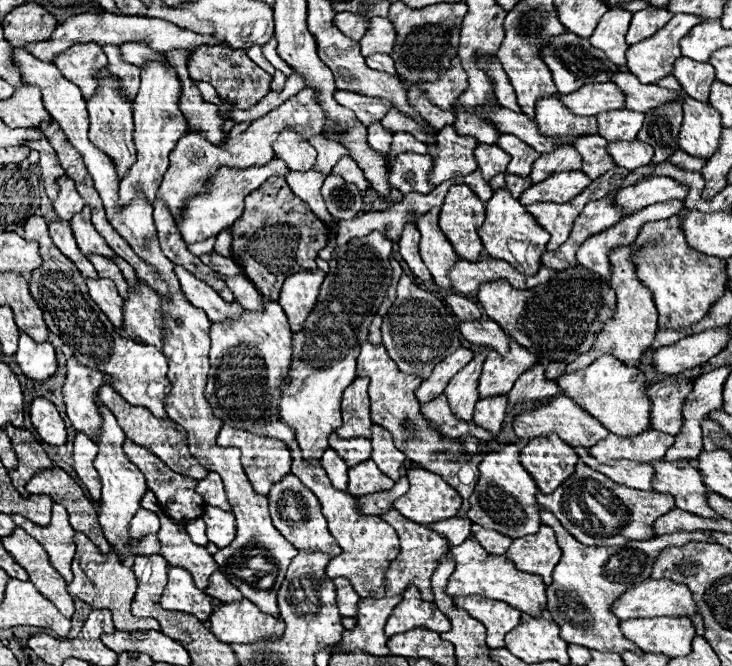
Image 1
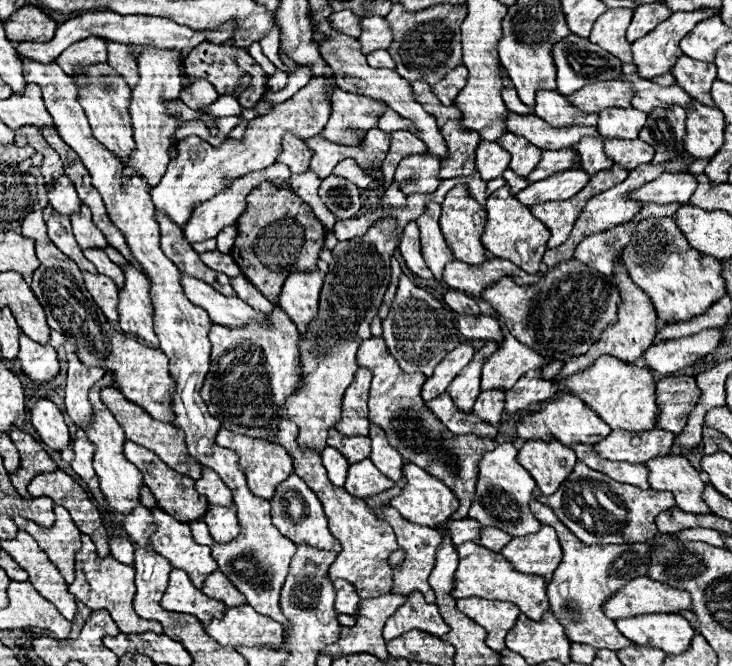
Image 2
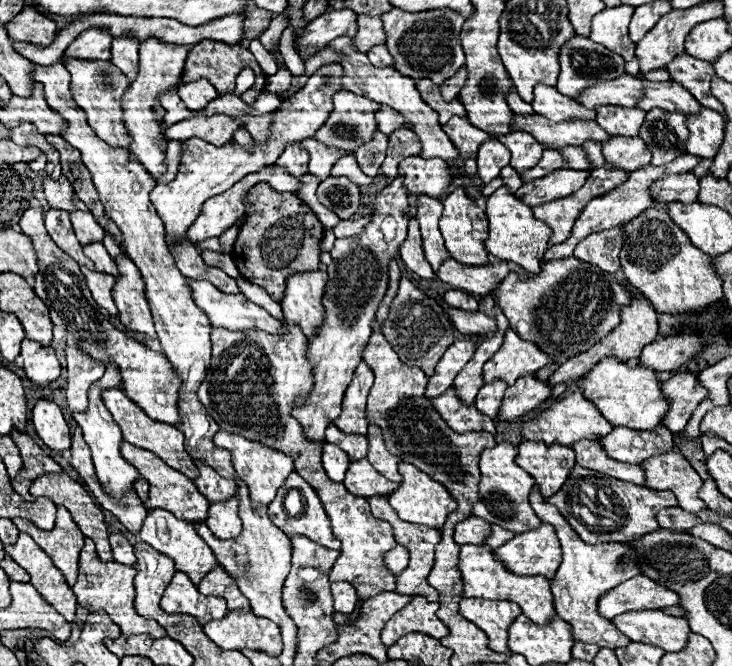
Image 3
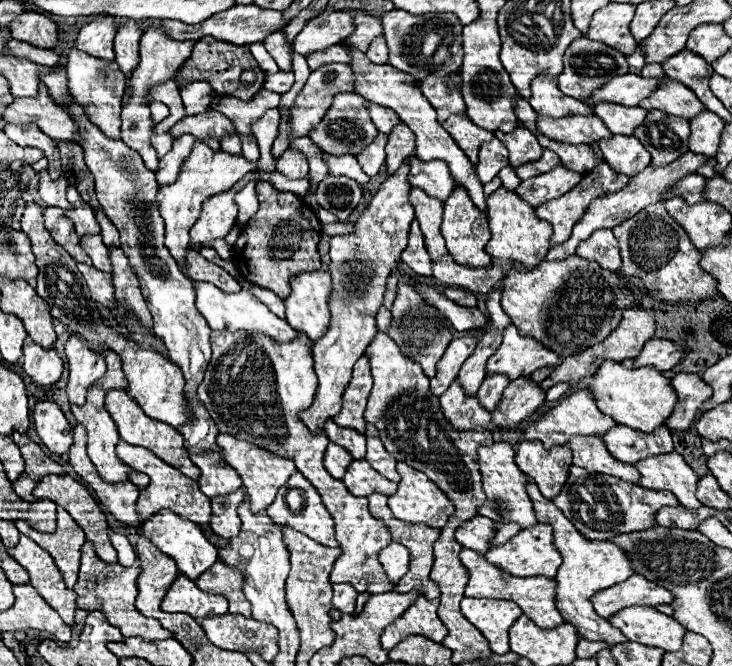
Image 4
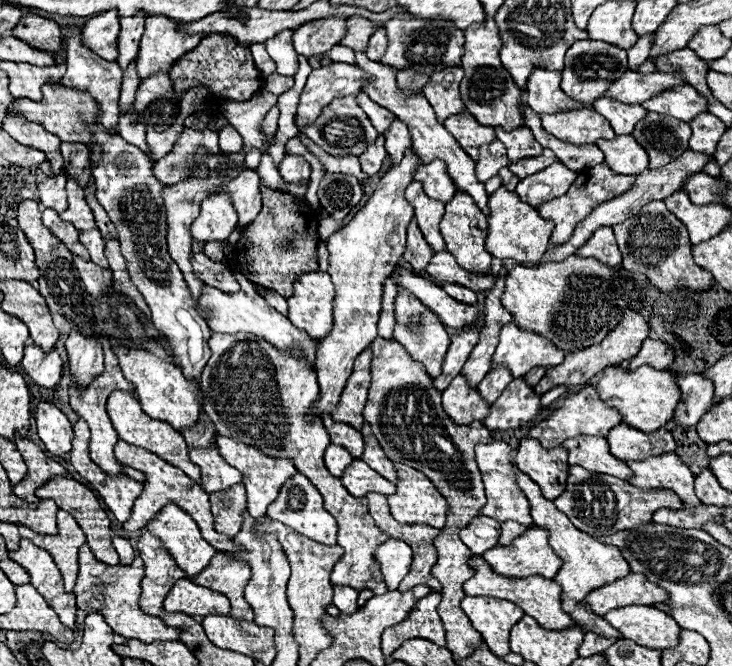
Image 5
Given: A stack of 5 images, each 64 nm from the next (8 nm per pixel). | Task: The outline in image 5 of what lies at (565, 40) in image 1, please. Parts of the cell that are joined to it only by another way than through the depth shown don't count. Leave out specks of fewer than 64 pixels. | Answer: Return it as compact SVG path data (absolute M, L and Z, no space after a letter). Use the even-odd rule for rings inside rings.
M578 40L566 52L566 64L562 70L562 90L582 104L592 104L594 100L602 98L608 90L610 82L620 78L628 70L626 50L618 46L610 46L608 42L598 40Z

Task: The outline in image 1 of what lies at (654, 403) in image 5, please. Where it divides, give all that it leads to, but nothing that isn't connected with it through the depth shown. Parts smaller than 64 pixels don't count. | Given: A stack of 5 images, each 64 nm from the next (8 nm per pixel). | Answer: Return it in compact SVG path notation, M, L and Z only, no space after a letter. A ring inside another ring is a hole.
M600 356L588 368L564 374L558 378L560 394L572 398L582 406L590 416L600 420L612 434L618 436L636 436L650 428L650 400L648 400L648 382L646 374L638 366L626 366L614 356Z

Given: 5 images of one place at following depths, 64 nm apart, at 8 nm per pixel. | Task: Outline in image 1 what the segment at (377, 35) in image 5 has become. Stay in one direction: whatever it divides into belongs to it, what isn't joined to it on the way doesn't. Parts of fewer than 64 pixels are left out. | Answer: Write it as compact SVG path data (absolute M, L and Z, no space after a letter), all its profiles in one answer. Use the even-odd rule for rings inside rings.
M370 54L366 58L366 64L374 70L386 70L388 74L396 74L396 68L394 68L394 60L388 56L388 54Z

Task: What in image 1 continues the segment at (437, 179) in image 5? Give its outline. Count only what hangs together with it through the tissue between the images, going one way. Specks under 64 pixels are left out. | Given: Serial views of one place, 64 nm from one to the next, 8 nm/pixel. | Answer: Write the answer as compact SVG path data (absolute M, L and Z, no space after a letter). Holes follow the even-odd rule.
M400 154L390 170L390 186L398 188L402 194L408 192L420 192L430 194L434 186L430 186L428 174L432 170L434 162L428 154Z

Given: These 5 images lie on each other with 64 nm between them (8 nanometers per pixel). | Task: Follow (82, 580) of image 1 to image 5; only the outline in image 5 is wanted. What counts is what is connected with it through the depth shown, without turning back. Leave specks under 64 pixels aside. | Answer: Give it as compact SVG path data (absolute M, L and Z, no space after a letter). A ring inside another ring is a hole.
M84 544L82 550L80 550L80 572L78 572L78 578L76 578L76 584L74 584L76 604L78 604L80 610L100 612L104 616L104 620L108 622L108 626L124 638L136 638L136 640L146 642L146 644L156 642L156 640L178 640L180 638L178 628L170 628L162 622L162 618L144 614L140 610L138 600L140 600L140 594L142 594L142 590L140 590L142 578L144 578L142 568L102 564L94 558L90 548Z

